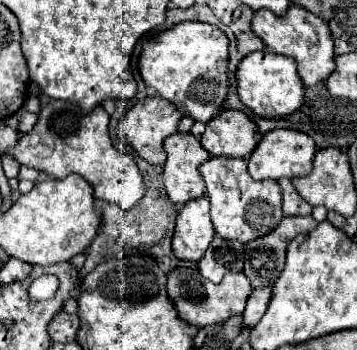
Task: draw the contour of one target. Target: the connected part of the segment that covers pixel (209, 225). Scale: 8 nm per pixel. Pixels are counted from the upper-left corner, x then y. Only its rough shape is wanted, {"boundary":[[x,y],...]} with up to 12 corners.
{"boundary":[[207,196],[177,214],[173,254],[197,262],[213,240]]}

